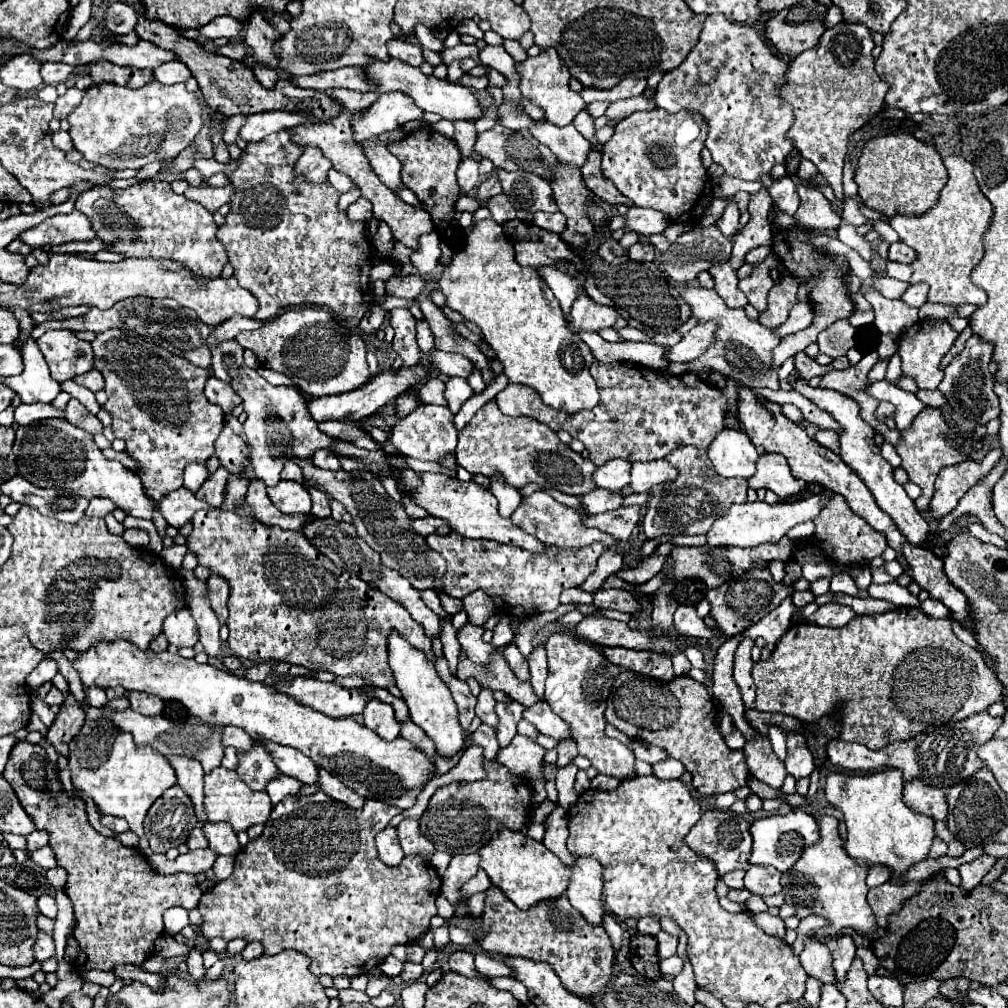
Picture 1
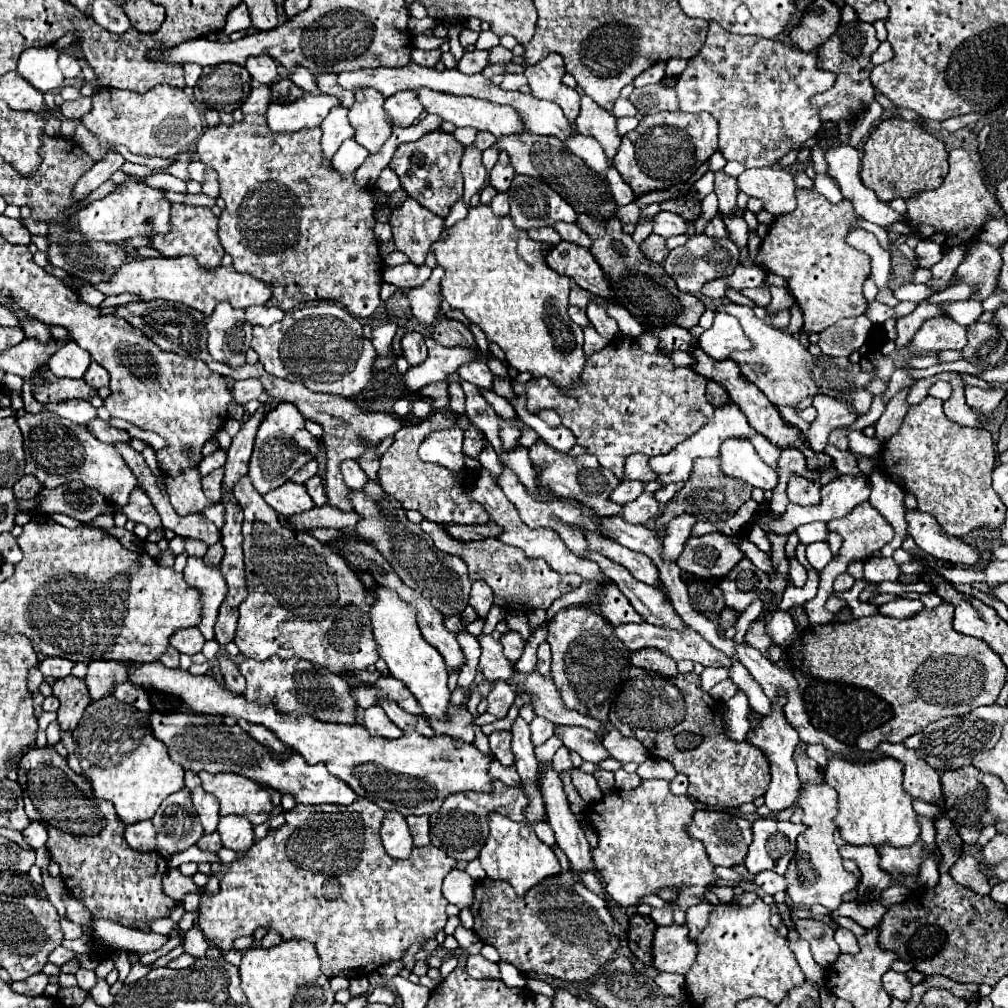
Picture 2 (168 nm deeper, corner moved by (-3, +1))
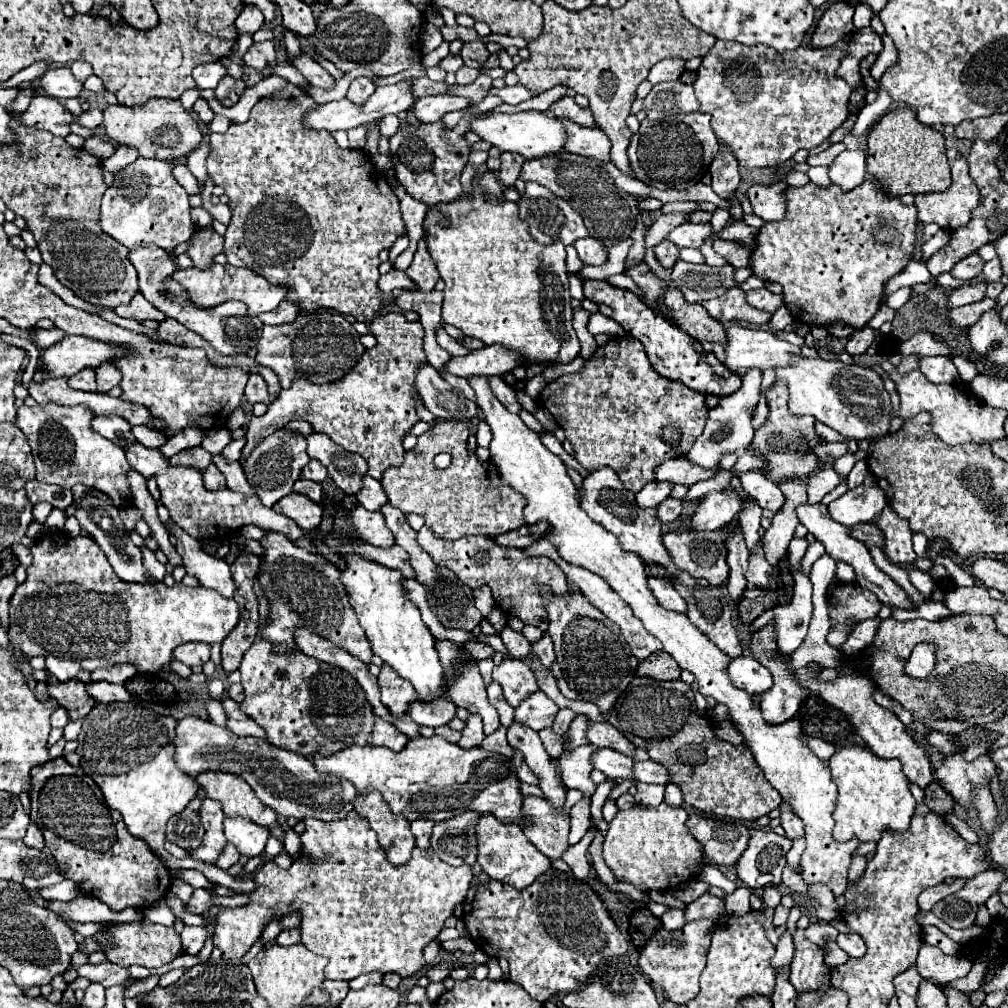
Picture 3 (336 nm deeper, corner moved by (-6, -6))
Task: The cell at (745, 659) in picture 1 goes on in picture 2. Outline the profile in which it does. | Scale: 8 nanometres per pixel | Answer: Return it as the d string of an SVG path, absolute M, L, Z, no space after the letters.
M776 611L774 617L770 619L770 623L766 625L766 631L768 631L768 635L770 635L778 645L782 645L782 643L796 631L796 625L794 625L790 613Z

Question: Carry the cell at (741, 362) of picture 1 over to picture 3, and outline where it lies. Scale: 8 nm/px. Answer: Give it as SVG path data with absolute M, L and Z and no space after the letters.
M791 356L791 364L775 368L775 380L783 380L789 386L789 410L793 414L809 414L819 422L831 426L845 438L877 438L889 432L889 392L883 386L881 376L865 366L825 362L821 358Z

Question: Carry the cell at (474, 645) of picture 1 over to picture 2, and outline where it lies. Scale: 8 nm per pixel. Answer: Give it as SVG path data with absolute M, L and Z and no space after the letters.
M490 635L478 637L480 645L482 645L482 657L480 657L480 669L484 673L486 679L496 681L508 681L514 673L514 663L508 661L500 649L500 641L492 639Z

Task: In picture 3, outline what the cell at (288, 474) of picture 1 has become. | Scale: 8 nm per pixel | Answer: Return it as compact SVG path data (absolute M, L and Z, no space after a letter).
M311 460L307 464L307 468L303 468L301 478L313 480L313 482L323 482L327 478L327 468L323 468L323 464L319 464L317 460Z

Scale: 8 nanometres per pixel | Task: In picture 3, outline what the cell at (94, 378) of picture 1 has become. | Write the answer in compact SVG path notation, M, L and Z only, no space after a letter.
M101 364L99 368L95 368L97 374L97 392L109 392L111 388L115 388L121 380L119 370L113 368L113 364Z

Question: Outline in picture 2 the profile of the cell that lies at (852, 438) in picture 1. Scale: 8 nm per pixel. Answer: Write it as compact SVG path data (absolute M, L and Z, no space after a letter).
M914 509L906 511L906 519L908 519L908 533L916 541L916 545L928 555L942 561L950 561L954 565L956 563L966 567L980 565L982 555L962 539L944 533L944 529L932 515Z

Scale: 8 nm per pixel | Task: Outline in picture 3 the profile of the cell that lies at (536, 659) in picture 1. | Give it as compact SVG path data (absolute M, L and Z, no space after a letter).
M543 634L543 638L541 638L539 642L535 642L533 652L541 658L541 662L543 662L545 668L551 668L551 666L553 666L553 662L555 662L555 652L553 652L551 638L549 638L547 634Z

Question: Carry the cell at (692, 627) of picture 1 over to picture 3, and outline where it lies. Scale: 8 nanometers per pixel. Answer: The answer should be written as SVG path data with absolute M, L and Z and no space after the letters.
M797 570L793 579L793 600L787 606L777 606L773 612L767 610L749 626L749 631L754 632L762 628L767 620L775 620L779 632L779 648L785 654L793 654L801 646L813 612L812 584L809 577Z

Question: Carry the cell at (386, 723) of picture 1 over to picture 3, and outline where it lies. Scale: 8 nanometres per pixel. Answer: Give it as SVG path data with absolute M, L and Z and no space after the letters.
M375 718L375 726L373 726L373 732L371 732L371 744L373 746L385 746L389 750L399 752L399 750L405 748L407 740L409 738L403 736L393 724Z

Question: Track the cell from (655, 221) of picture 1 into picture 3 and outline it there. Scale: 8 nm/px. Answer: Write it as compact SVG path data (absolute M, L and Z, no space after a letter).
M679 224L677 228L673 228L667 236L667 240L671 240L673 244L677 244L679 248L689 246L689 248L699 248L701 242L711 234L711 224Z

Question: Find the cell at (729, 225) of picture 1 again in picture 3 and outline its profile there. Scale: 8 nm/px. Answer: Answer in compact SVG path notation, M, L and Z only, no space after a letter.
M719 152L713 160L713 164L709 166L709 172L713 176L711 188L715 190L715 194L719 194L721 198L729 200L735 190L739 188L739 170L737 170L739 162L731 156L731 152Z

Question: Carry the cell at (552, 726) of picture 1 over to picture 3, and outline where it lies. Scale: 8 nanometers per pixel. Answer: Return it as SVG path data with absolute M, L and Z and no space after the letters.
M597 748L591 754L591 764L593 764L593 768L601 770L611 780L617 780L617 778L633 780L633 774L631 774L633 760L621 752L611 750L611 748Z

